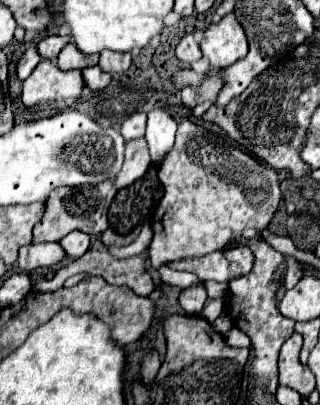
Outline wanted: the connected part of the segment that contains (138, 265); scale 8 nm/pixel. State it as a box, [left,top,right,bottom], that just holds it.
[33,239,154,297]

